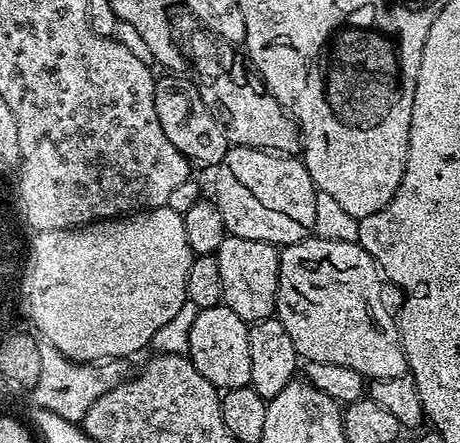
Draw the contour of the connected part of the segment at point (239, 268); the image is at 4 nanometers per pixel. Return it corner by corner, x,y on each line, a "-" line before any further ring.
227,236
219,244
216,252
219,264
219,280
223,282
221,301
246,322
252,324
272,318
277,305
277,276
279,270
279,250
272,242
247,240

